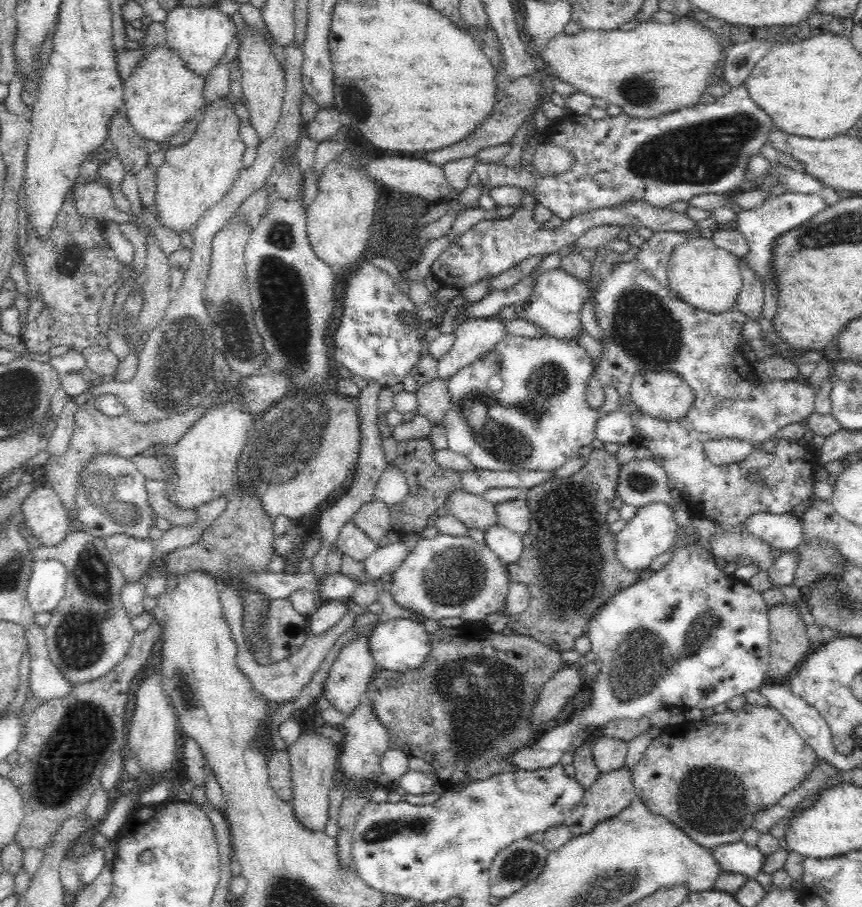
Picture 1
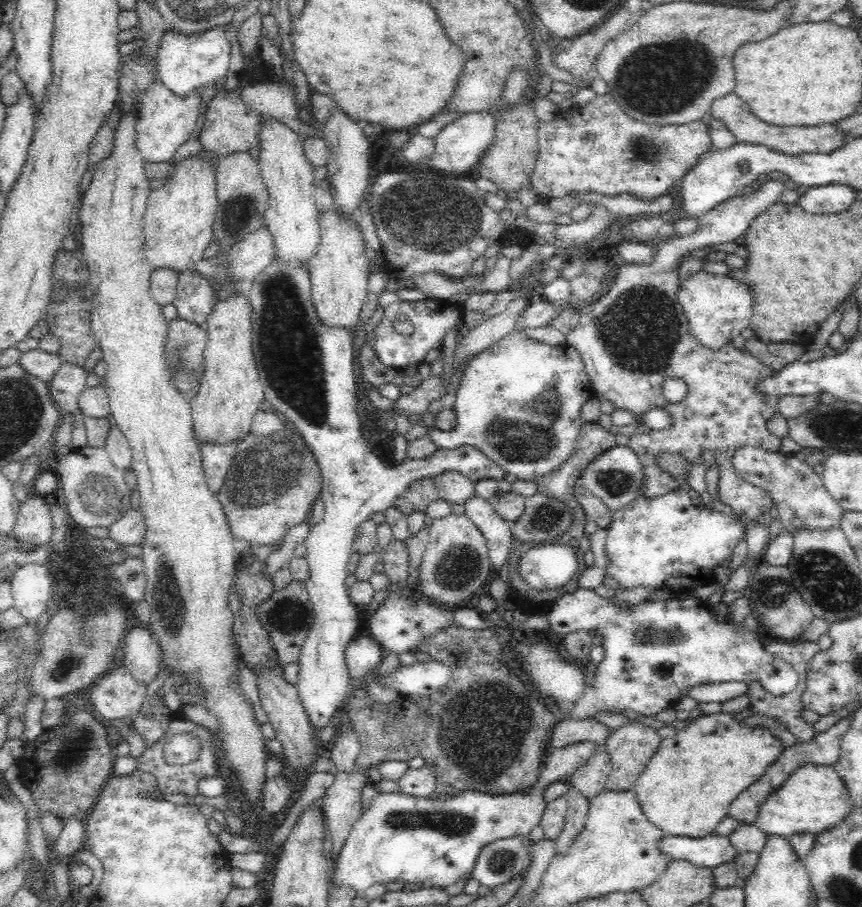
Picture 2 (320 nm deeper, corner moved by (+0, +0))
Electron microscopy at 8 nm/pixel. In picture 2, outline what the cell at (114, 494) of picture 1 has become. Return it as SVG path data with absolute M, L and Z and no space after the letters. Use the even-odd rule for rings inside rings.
M88 444L74 448L65 456L55 456L51 467L58 475L60 483L56 496L68 517L86 530L96 526L109 527L112 522L119 520L130 508L131 490L124 482L123 472L118 469L103 448L90 447Z

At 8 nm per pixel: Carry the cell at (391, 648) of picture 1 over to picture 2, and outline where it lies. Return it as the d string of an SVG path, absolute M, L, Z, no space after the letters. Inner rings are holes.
M368 636L350 640L344 650L346 671L353 685L360 683L369 674L369 670L379 666L385 654L382 647Z

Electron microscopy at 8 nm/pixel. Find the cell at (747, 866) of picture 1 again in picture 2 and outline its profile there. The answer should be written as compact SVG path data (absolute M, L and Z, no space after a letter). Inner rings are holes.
M714 832L702 838L663 833L656 847L664 855L670 856L670 860L688 861L706 868L732 862L737 855L730 839Z

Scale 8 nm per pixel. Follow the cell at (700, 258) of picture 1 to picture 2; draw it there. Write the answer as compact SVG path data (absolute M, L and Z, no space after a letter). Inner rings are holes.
M702 270L679 283L677 301L686 319L688 331L706 348L718 350L731 342L744 328L750 327L752 316L752 293L748 285L728 275L712 275Z

